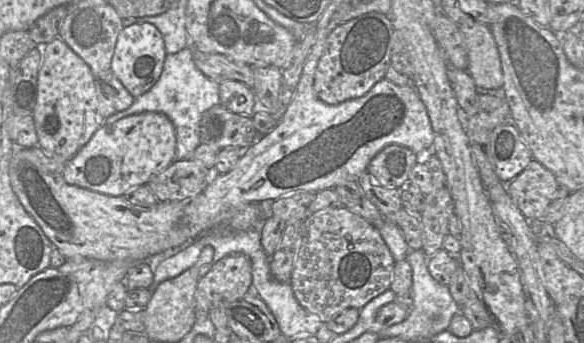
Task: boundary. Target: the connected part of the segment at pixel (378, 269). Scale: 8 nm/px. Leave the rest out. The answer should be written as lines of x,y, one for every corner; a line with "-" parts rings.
346,207
323,209
321,211
313,213
304,221
302,225
300,247
296,253
290,284
299,304
308,312
317,315
323,323
327,323
345,309
363,308
369,301
388,290
392,282
394,265
395,260
388,246
383,240
379,230
373,224
371,224
363,217
351,212

